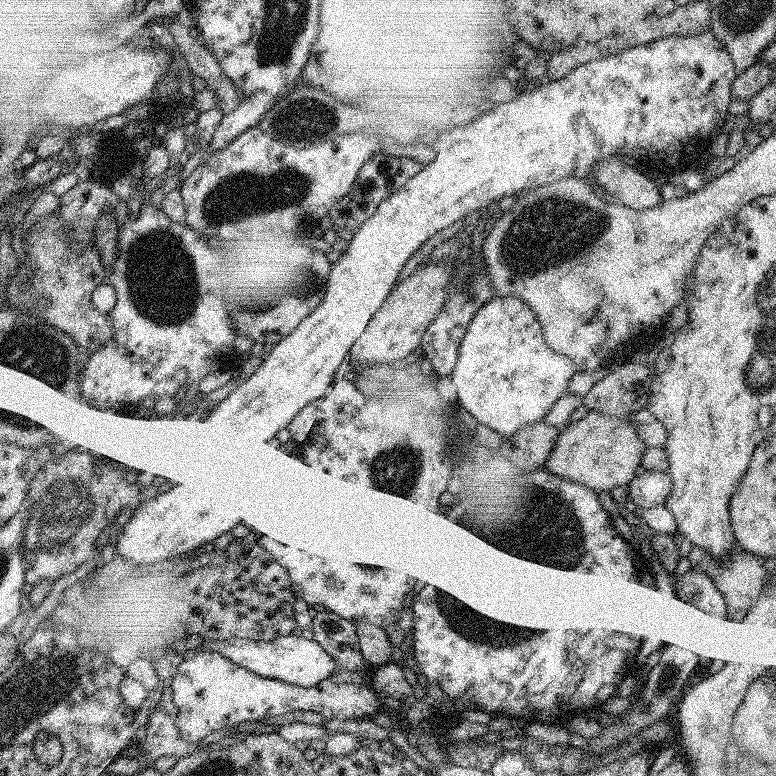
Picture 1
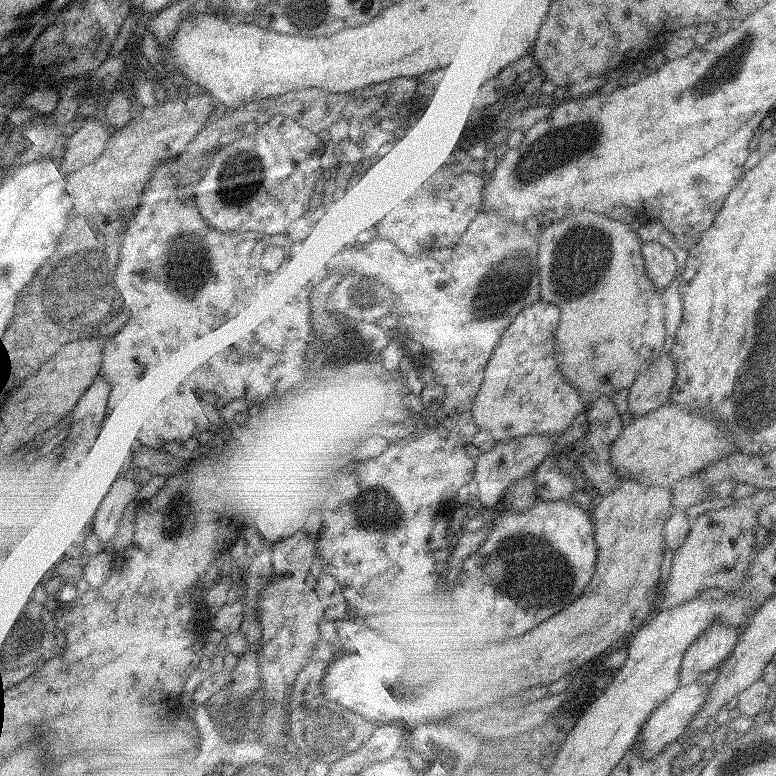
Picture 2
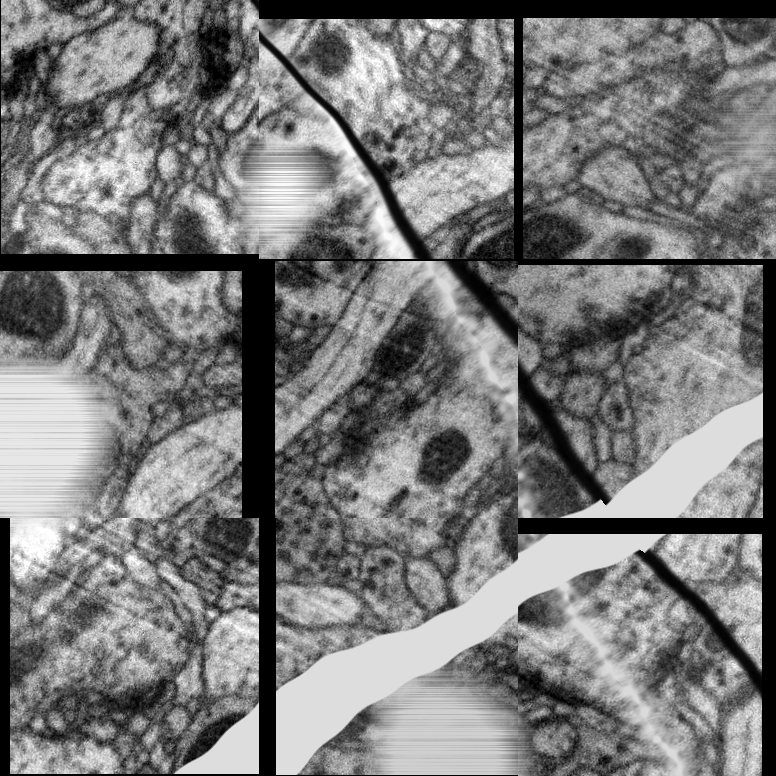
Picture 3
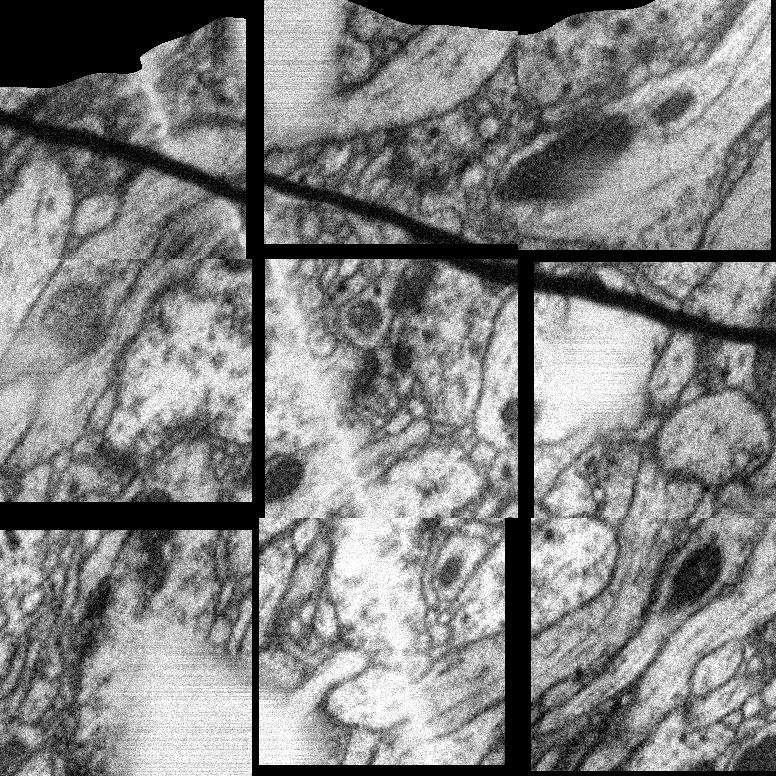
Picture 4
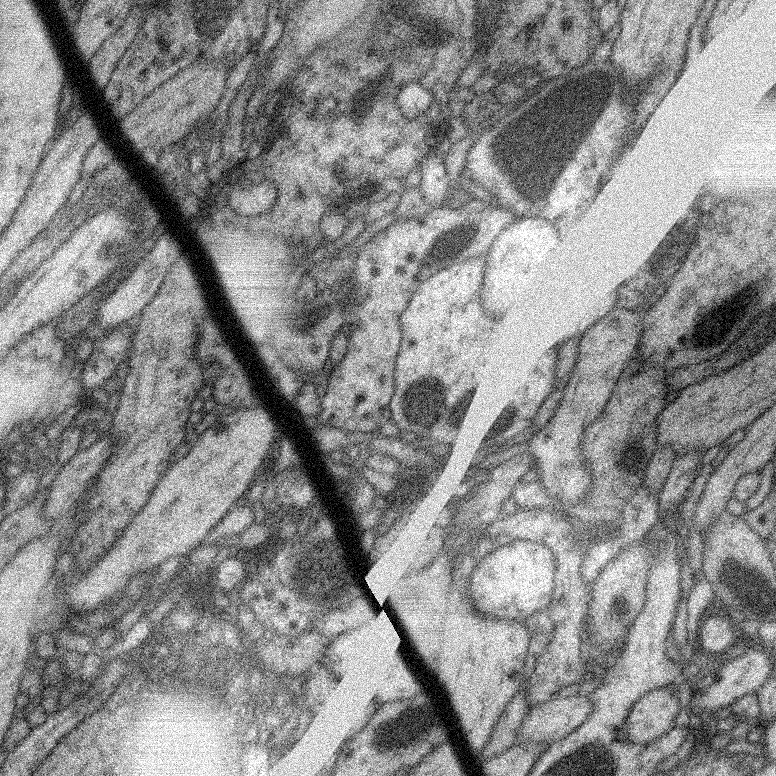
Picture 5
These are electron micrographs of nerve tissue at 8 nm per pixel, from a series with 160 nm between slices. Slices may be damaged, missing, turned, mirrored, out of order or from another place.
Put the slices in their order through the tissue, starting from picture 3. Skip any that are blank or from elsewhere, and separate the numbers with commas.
3, 1, 2, 4, 5

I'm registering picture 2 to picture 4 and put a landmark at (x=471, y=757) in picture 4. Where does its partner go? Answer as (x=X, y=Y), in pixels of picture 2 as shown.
(x=482, y=748)

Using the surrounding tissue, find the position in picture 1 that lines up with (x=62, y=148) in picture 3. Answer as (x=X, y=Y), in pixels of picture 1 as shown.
(x=27, y=190)

